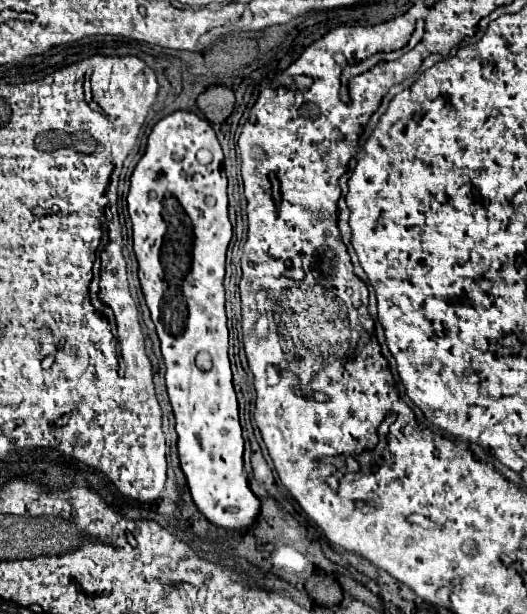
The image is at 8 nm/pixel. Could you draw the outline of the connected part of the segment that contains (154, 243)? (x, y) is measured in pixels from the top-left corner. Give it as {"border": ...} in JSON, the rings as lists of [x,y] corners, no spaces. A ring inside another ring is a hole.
{"border":[[[174,111],[160,119],[148,135],[146,153],[142,155],[130,177],[130,193],[126,201],[132,223],[133,250],[138,259],[138,277],[142,293],[162,343],[162,357],[166,363],[166,387],[170,403],[174,407],[176,431],[180,435],[180,467],[188,479],[194,503],[210,523],[232,531],[246,531],[256,523],[256,517],[260,513],[260,501],[250,491],[244,473],[244,441],[238,423],[238,401],[232,387],[232,371],[228,361],[224,271],[226,249],[234,233],[228,219],[228,181],[222,169],[222,161],[224,153],[210,123],[198,117],[196,113]],[[198,351],[208,351],[212,355],[214,365],[210,371],[200,371],[196,367],[194,357]]]}

